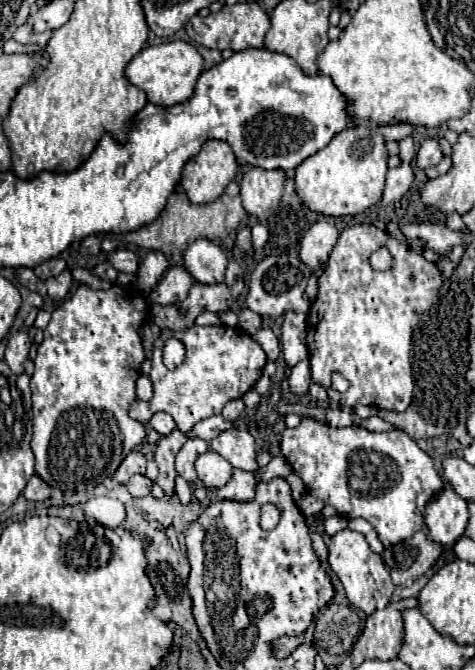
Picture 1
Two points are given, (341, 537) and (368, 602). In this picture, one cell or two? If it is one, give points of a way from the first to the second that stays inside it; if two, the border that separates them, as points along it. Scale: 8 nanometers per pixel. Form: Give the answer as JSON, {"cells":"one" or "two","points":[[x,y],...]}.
{"cells":"one","points":[[359,569]]}

